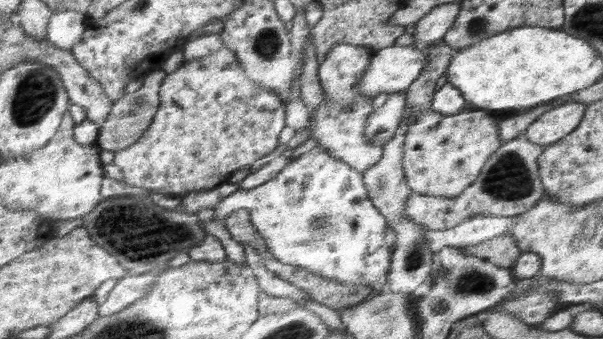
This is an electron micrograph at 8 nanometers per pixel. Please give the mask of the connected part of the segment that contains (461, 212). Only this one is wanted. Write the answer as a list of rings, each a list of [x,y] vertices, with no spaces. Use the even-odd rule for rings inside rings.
[[[521,134],[516,139],[501,144],[501,147],[487,159],[477,179],[457,197],[413,192],[405,207],[405,217],[409,221],[423,225],[425,230],[443,231],[456,228],[465,220],[481,214],[511,217],[528,212],[547,193],[539,175],[539,161],[543,151],[544,146],[529,141],[525,134]]]

